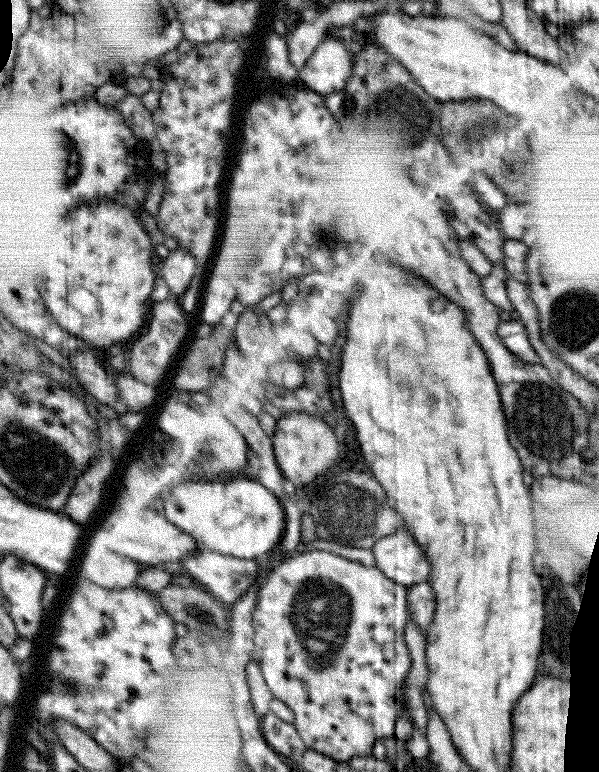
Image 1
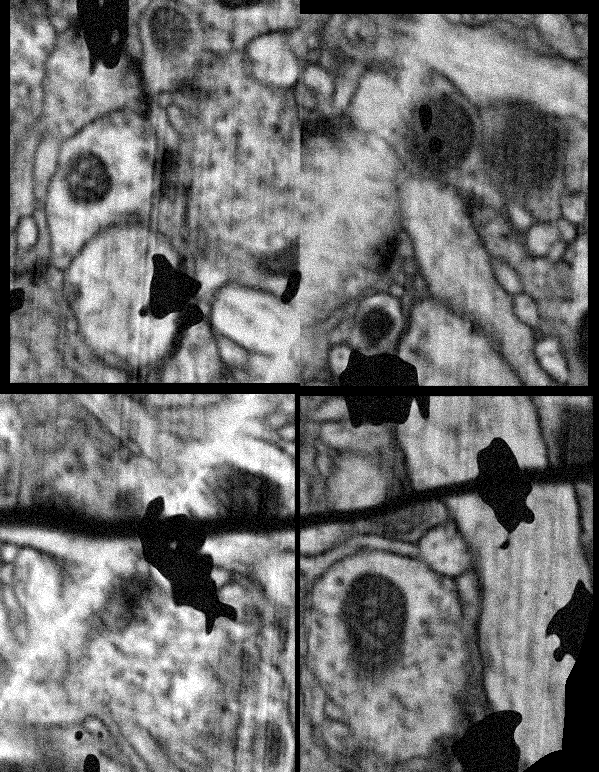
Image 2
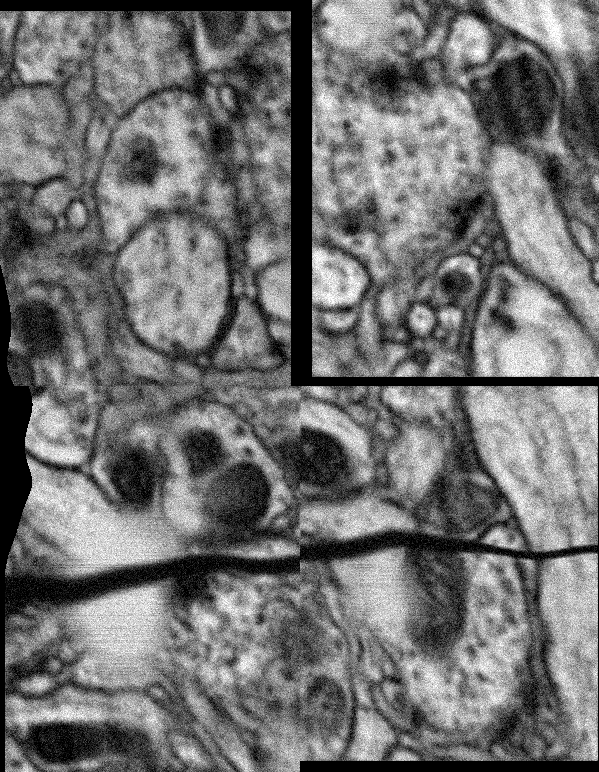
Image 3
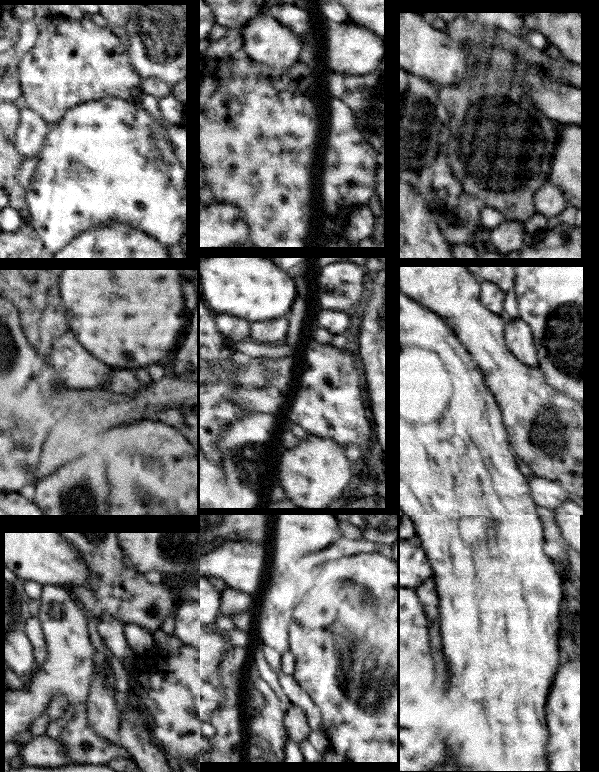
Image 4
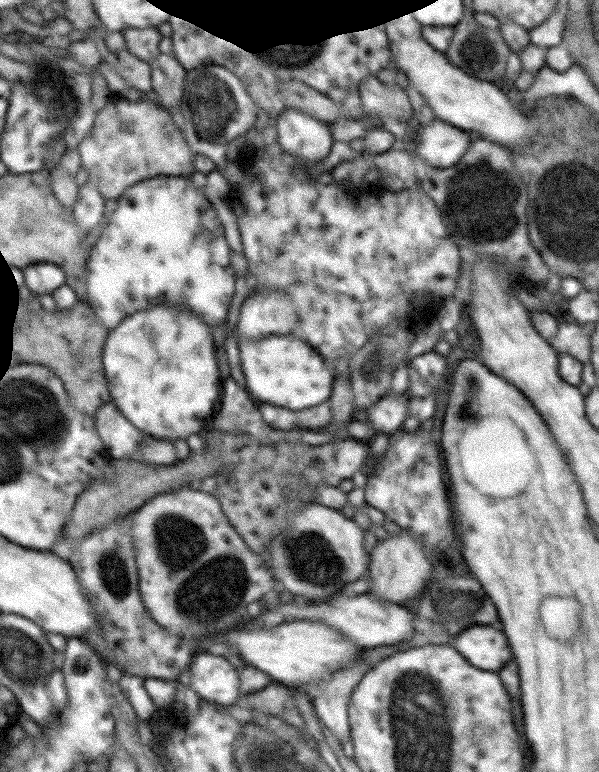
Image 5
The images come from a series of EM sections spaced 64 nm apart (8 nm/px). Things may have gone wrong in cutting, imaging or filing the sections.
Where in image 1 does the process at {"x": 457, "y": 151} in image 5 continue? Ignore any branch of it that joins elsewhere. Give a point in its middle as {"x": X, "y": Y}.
{"x": 330, "y": 67}

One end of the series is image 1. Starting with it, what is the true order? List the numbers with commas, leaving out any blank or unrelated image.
1, 2, 3, 4, 5

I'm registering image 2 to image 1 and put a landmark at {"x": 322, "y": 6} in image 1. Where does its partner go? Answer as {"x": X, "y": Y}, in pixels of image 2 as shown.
{"x": 363, "y": 41}

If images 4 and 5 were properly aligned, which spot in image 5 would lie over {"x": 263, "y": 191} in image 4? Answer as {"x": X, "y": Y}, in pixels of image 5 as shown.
{"x": 301, "y": 282}

